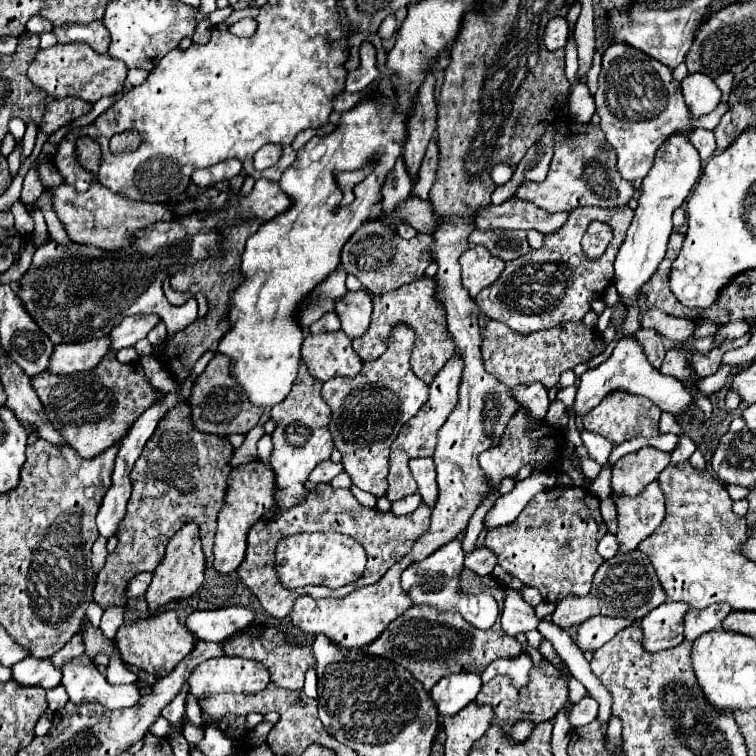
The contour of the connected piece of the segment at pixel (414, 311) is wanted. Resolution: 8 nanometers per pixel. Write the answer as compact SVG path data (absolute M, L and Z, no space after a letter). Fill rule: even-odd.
M420 278L390 294L374 296L372 298L374 312L372 312L370 328L362 338L356 338L352 342L352 348L362 358L362 362L380 358L380 354L384 354L384 348L388 344L388 334L392 332L392 326L406 324L406 326L412 326L412 330L416 332L416 352L412 352L410 368L420 380L430 384L438 374L438 370L454 356L454 344L446 330L446 316L434 294L436 294L436 284L432 282L432 278Z

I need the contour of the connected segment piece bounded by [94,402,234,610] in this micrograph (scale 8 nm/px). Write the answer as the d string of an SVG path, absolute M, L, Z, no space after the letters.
M180 402L166 414L130 472L132 496L120 524L118 546L108 554L108 560L96 578L94 602L100 604L102 610L108 606L126 606L128 582L140 572L154 572L164 558L168 540L188 522L198 524L206 568L212 568L216 518L224 504L232 454L234 448L226 436L204 434L192 426L188 402Z

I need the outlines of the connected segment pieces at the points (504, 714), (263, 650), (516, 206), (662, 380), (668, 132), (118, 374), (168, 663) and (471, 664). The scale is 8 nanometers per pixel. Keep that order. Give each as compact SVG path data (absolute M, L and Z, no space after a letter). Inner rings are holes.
M532 666L530 670L530 680L528 680L528 686L522 686L522 688L516 688L512 686L510 678L508 676L496 676L492 682L484 684L480 694L476 696L476 702L482 706L482 704L488 704L492 706L494 710L494 718L490 724L494 726L500 726L502 732L506 734L506 738L512 742L512 736L510 736L510 730L516 722L522 722L522 720L532 720L534 724L540 724L544 720L550 720L558 714L558 710L566 704L568 700L568 672L562 666L558 666L558 670L562 672L562 678L556 678L556 676L548 676L544 674L540 668Z
M282 630L264 632L260 636L236 636L236 638L224 640L222 650L224 650L224 654L252 658L252 660L262 662L264 666L268 666L268 670L272 674L272 682L280 688L286 688L286 690L302 690L306 670L310 666L314 666L314 656L312 656L310 646L302 644L302 642L292 642L288 638L288 634L282 632Z
M510 198L504 204L490 204L488 208L478 210L476 228L480 230L498 230L498 228L522 228L522 230L538 230L540 234L552 234L552 230L560 230L568 220L568 212L550 214L542 208L536 208L532 202Z
M624 336L618 340L612 356L602 362L598 368L594 370L586 370L580 378L578 384L578 392L576 392L576 400L572 408L566 408L568 414L572 416L586 416L598 402L602 402L602 398L614 390L626 390L630 394L638 394L638 396L646 396L650 398L662 412L670 412L672 416L682 416L690 410L690 406L694 406L694 394L692 390L684 388L682 382L678 382L672 376L664 376L660 374L656 368L650 366L650 362L646 360L642 346L632 338L632 336Z
M614 44L606 48L602 56L602 72L600 72L600 86L596 92L596 114L602 118L600 126L606 132L608 144L616 150L618 154L618 172L622 174L624 180L642 180L648 170L652 168L652 162L656 158L656 150L674 134L682 134L686 130L702 127L707 130L713 130L719 123L721 117L727 112L728 104L720 103L712 113L694 120L692 112L688 110L684 96L680 92L680 82L672 78L672 70L654 58L646 56L644 52L630 48L626 44Z
M108 352L90 372L80 372L74 376L44 372L32 378L32 386L42 400L52 426L82 458L94 458L112 448L112 444L120 442L140 414L160 396L160 392L152 388L150 380L146 378L140 362L122 364L116 360L114 352Z
M162 610L152 618L140 618L130 626L120 626L114 640L118 642L122 658L134 658L134 666L160 678L168 676L196 646L196 636L186 628L174 610Z
M412 606L412 610L406 610L400 618L396 618L396 622L392 622L378 640L366 646L366 652L402 664L416 680L424 684L426 692L430 692L432 686L448 674L480 674L496 658L514 658L522 652L522 644L516 638L508 638L508 634L504 634L504 630L500 628L500 622L496 622L490 630L482 632L470 626L462 618L462 614L456 614L456 610Z

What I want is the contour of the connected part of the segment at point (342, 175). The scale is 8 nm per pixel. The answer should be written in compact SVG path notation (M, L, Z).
M354 170L354 172L338 172L338 174L334 174L334 178L336 178L336 184L338 184L338 188L342 190L342 202L340 202L340 206L346 206L346 204L350 204L352 200L354 200L354 186L356 184L360 184L368 174L370 174L372 170Z

